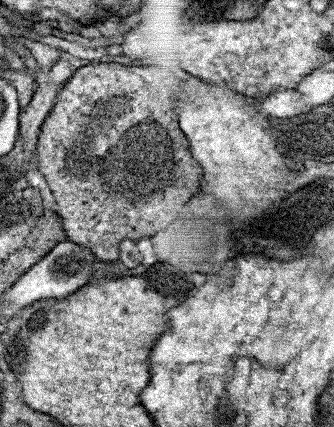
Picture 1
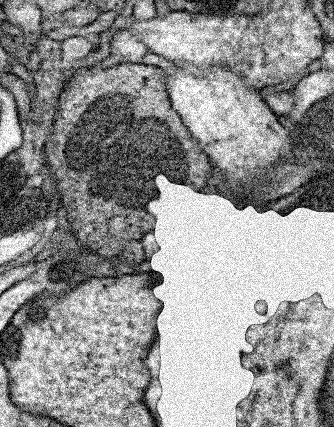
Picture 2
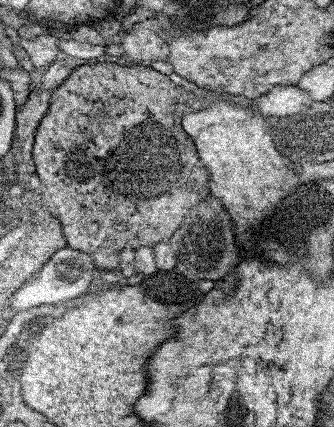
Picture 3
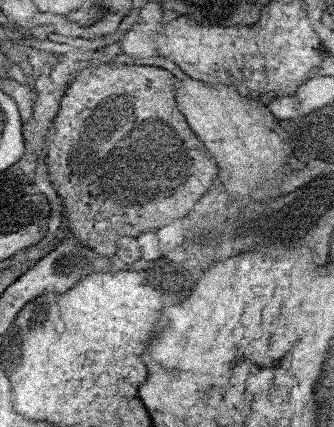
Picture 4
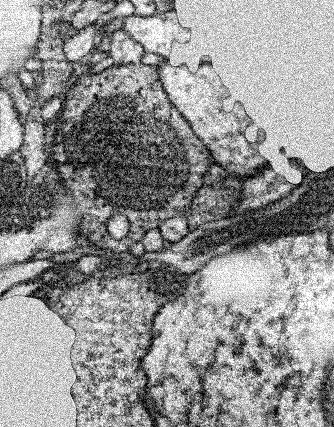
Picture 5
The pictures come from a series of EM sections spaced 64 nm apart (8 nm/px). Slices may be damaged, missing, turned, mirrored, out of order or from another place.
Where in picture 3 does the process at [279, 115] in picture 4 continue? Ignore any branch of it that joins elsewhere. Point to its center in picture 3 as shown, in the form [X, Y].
[281, 101]

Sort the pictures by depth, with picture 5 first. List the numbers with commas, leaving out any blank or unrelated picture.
5, 2, 4, 1, 3

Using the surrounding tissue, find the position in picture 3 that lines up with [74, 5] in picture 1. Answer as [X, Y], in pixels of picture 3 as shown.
[69, 4]

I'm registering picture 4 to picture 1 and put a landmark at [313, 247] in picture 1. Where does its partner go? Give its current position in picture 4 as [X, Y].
[301, 247]

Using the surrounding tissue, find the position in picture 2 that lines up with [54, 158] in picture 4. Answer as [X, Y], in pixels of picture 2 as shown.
[51, 149]

